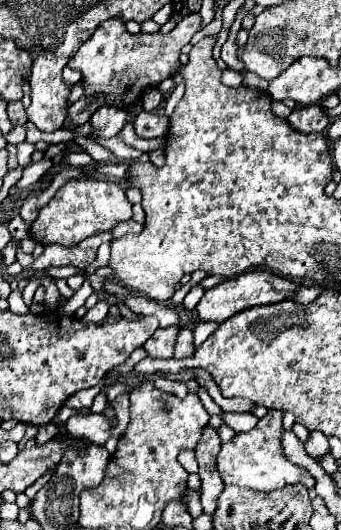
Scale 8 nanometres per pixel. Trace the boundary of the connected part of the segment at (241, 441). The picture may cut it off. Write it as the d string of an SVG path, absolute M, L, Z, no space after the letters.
M269 410L259 424L243 434L235 434L233 440L225 442L221 446L221 452L217 454L217 470L221 474L221 480L225 484L235 484L235 486L245 486L261 492L269 492L275 488L283 488L287 484L305 484L307 488L315 486L315 478L301 466L291 464L283 450L281 450L281 412L279 410Z

